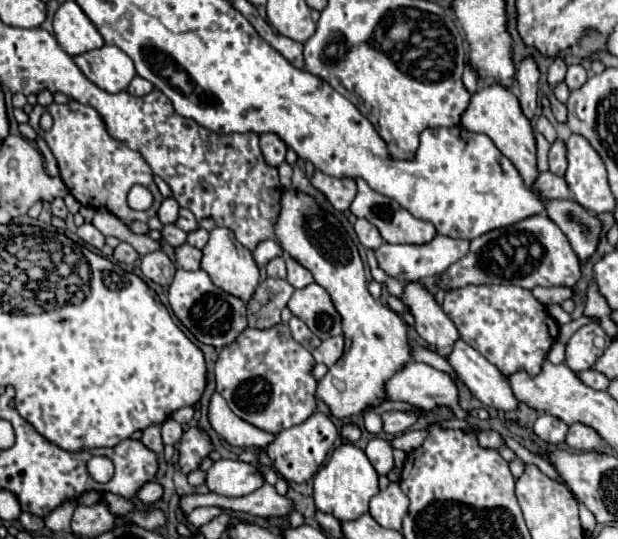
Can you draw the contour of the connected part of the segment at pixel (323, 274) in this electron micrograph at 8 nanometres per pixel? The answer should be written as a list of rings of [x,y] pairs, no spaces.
[[[296,190],[282,194],[282,212],[276,222],[276,242],[312,272],[314,280],[326,288],[338,314],[342,316],[342,332],[346,340],[344,354],[318,382],[316,398],[324,400],[336,418],[348,418],[370,406],[378,406],[386,400],[386,382],[412,358],[406,322],[394,310],[382,306],[382,302],[370,296],[364,264],[360,262],[354,242],[342,224],[334,216],[326,216],[310,196]]]

